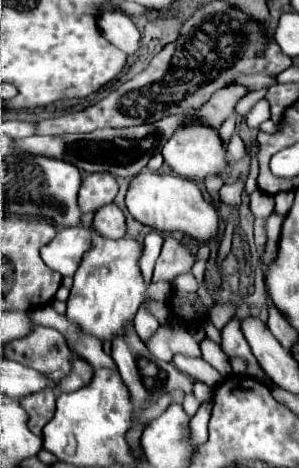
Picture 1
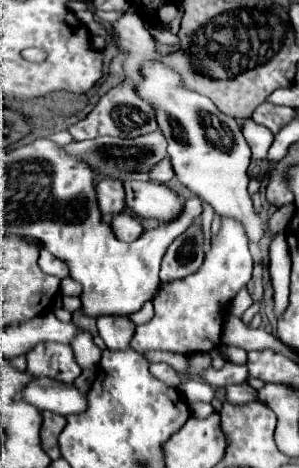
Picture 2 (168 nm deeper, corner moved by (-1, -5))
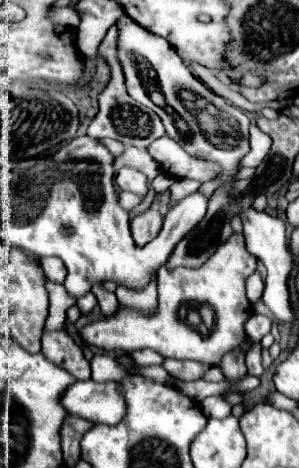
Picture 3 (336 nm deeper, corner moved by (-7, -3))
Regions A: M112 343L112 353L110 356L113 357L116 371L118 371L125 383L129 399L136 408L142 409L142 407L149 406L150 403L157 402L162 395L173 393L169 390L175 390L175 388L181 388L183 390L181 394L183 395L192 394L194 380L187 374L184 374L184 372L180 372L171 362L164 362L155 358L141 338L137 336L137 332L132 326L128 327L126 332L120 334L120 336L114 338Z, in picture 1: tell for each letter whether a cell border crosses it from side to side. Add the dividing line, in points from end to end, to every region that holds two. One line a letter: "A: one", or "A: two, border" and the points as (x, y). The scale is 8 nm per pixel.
A: one

